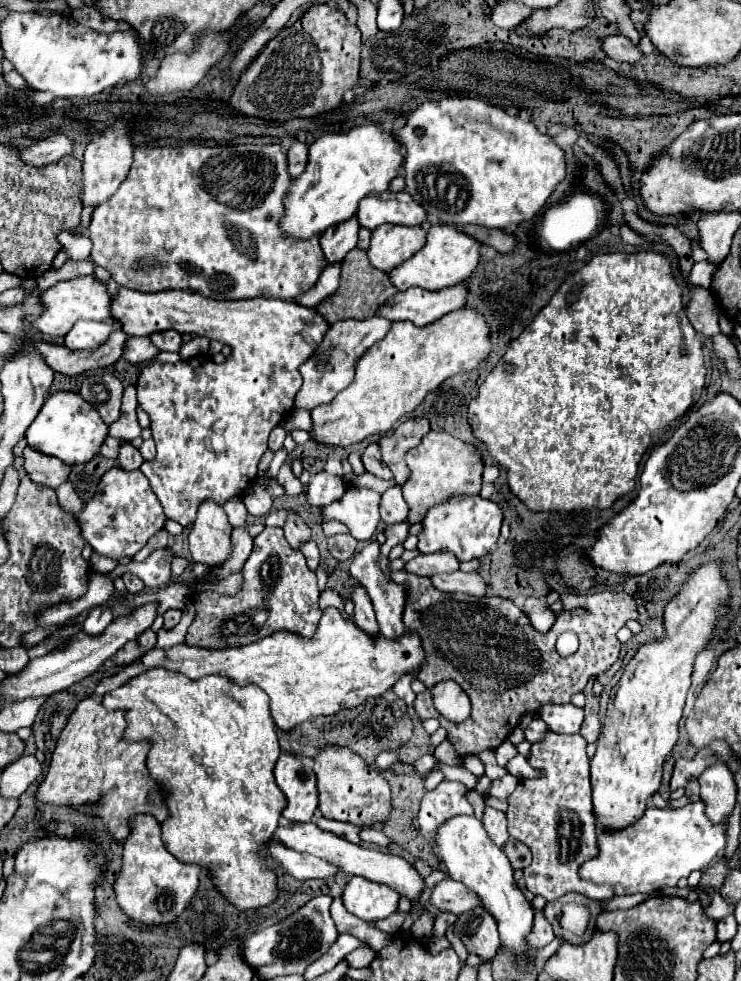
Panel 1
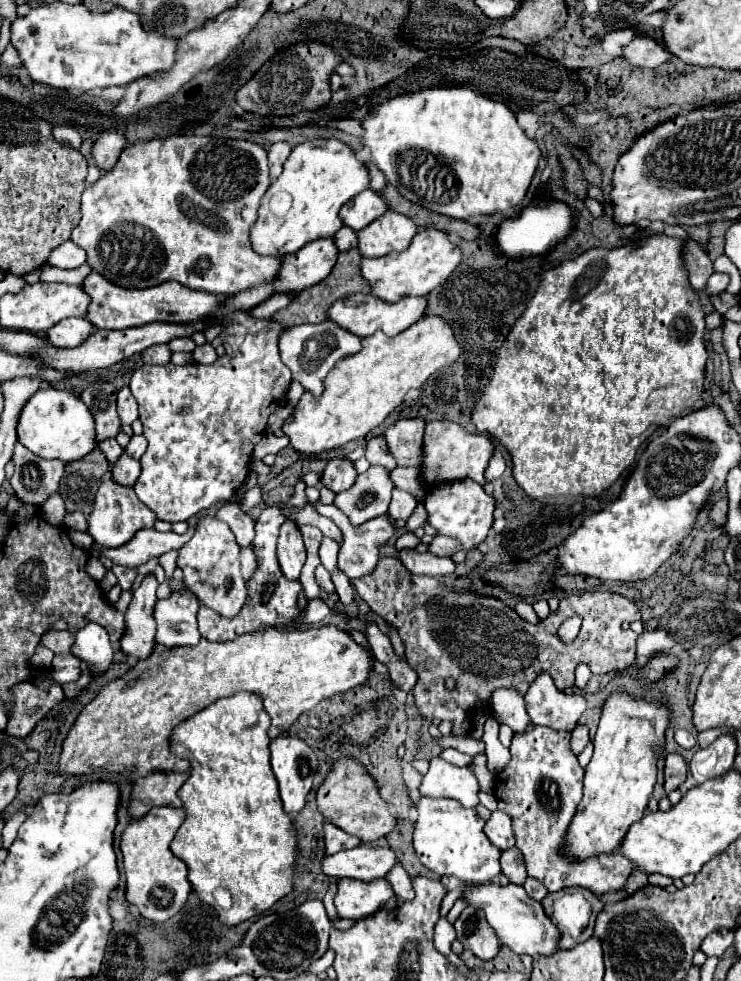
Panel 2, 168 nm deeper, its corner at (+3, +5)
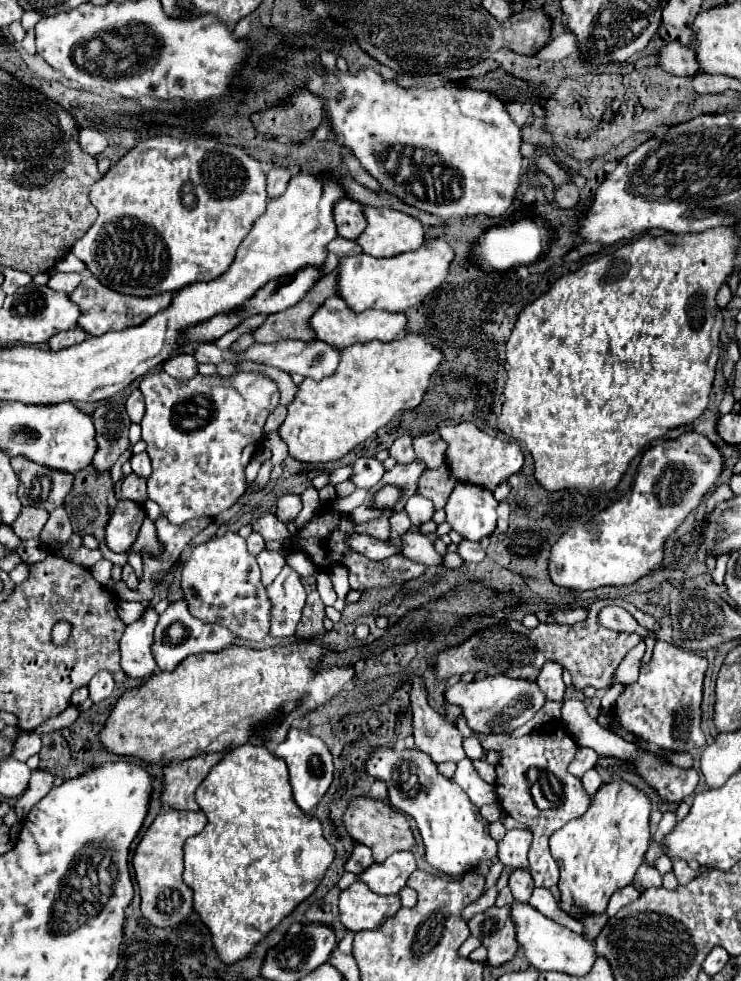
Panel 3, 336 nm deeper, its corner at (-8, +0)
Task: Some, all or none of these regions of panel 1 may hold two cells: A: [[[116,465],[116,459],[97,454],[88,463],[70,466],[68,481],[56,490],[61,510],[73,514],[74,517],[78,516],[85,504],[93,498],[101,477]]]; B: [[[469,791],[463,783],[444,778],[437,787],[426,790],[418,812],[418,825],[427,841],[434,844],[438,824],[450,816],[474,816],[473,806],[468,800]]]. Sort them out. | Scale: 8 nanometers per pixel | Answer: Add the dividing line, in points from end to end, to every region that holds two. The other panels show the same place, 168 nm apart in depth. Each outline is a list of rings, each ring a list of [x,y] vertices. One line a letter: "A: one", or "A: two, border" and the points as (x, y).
A: two, border (68, 479), (76, 494), (85, 503)
B: one

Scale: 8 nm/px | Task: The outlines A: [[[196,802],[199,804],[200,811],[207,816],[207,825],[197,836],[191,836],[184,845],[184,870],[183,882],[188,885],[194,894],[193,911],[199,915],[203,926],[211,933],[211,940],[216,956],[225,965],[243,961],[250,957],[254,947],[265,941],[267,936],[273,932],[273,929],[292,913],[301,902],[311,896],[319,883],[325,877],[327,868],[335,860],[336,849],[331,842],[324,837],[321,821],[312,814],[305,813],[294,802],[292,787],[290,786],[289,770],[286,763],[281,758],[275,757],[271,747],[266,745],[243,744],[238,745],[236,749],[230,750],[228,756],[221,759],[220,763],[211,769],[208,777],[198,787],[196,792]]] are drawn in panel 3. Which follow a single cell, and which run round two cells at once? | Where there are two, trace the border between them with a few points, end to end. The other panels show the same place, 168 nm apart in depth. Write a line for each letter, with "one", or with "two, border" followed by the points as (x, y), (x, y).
A: one

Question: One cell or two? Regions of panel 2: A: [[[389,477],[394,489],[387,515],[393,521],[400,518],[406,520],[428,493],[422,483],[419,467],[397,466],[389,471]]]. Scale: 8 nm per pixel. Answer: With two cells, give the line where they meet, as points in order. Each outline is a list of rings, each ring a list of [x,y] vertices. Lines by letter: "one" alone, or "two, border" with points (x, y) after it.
A: two, border (394, 487), (408, 491), (419, 502)

